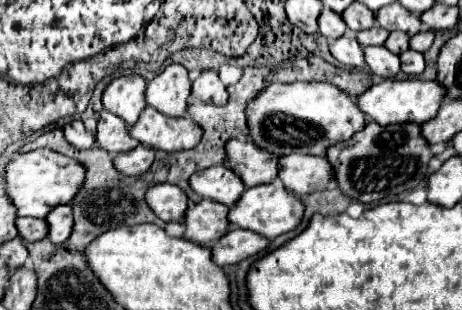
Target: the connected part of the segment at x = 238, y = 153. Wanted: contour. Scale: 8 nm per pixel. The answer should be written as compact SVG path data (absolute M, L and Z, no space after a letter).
M228 140L226 146L228 168L240 176L244 186L270 184L278 176L278 156L260 150L252 140Z

